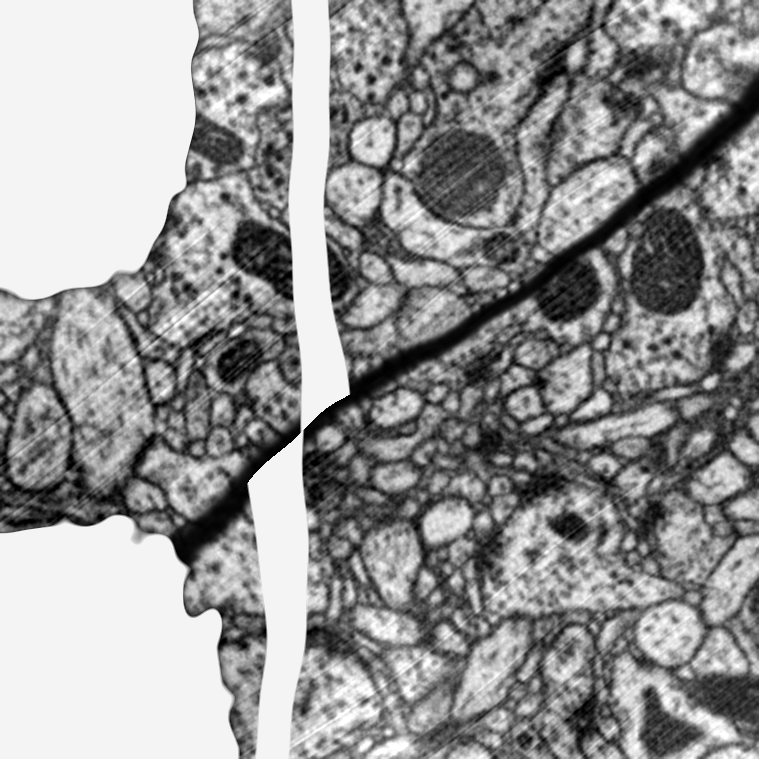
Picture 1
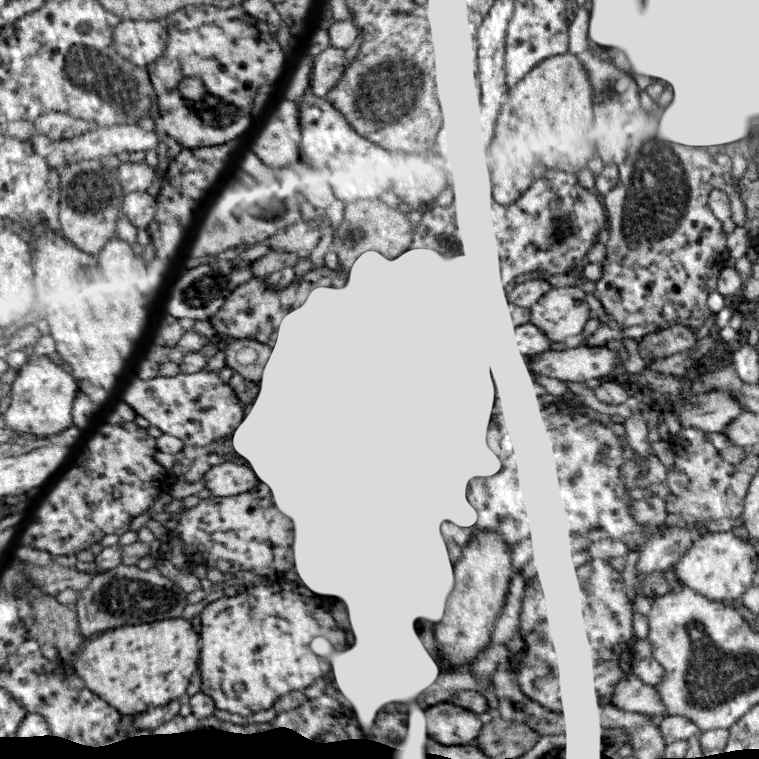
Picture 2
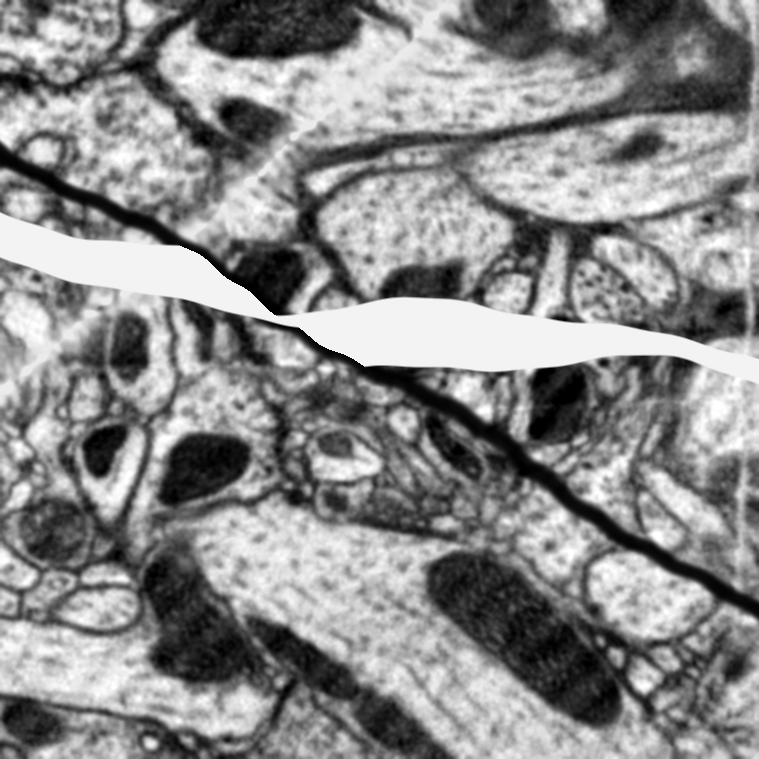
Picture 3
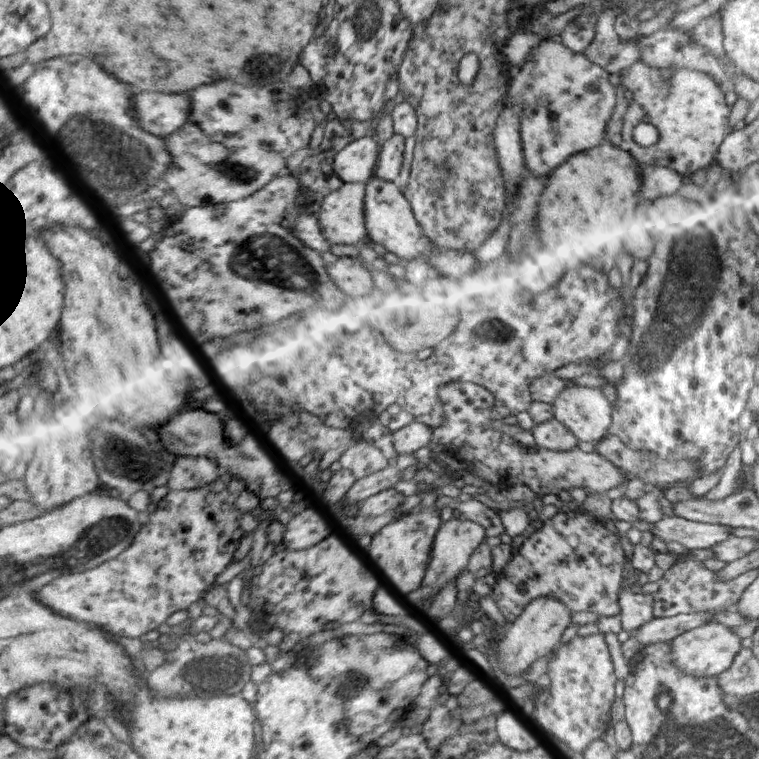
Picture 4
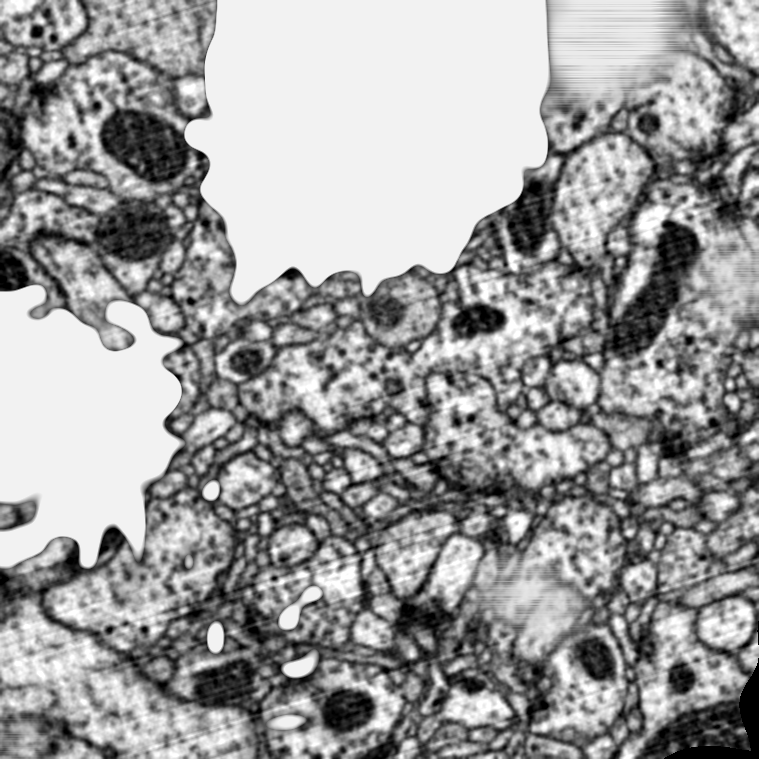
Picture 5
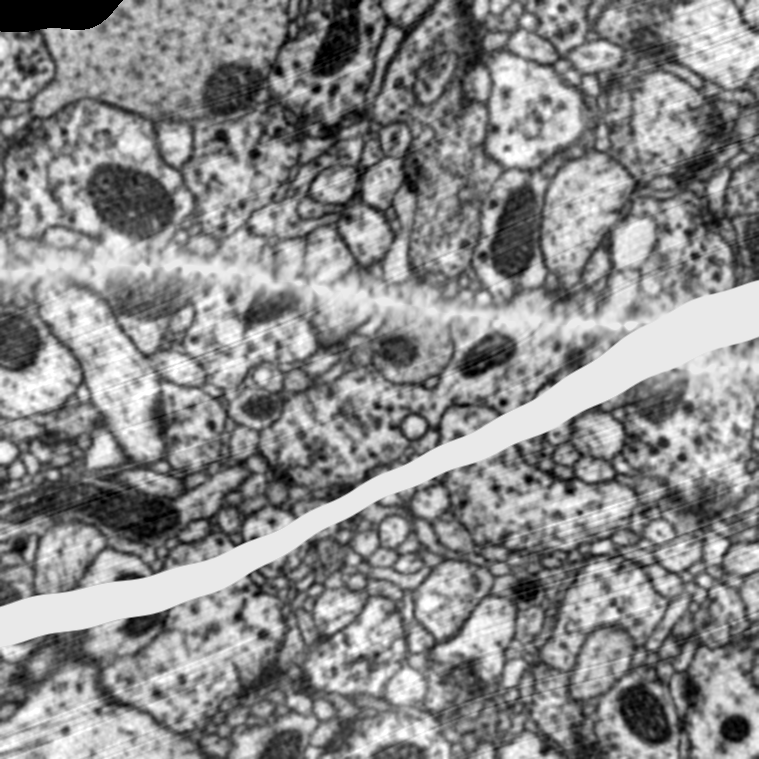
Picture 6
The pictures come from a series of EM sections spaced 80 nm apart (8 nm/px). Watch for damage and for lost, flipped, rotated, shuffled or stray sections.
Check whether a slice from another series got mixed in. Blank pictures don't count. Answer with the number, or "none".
3

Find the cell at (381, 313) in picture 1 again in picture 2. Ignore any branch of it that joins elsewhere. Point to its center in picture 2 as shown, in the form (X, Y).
(301, 239)

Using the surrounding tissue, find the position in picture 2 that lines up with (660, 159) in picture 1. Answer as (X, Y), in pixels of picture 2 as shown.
(597, 55)

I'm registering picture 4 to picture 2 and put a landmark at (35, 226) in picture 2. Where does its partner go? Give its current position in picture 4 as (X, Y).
(74, 240)

